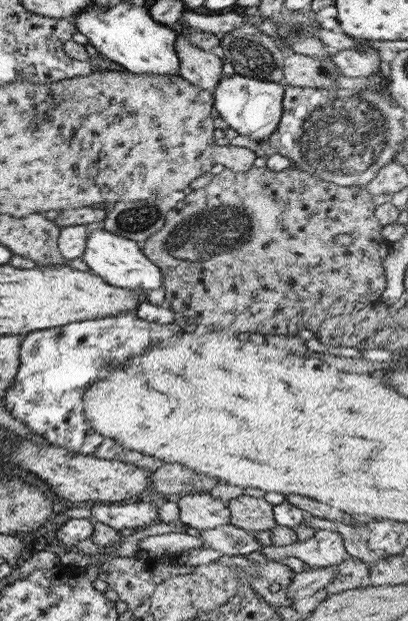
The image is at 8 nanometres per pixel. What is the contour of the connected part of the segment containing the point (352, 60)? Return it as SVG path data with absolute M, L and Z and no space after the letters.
M341 50L334 52L332 59L342 76L349 78L367 77L380 70L381 56L376 52Z

